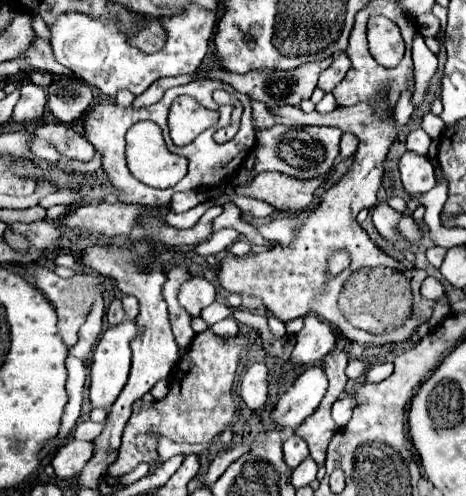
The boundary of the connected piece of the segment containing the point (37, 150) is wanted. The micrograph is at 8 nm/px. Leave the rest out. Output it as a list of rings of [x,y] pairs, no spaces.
[[[33,136],[33,140],[31,140],[31,152],[33,152],[37,158],[45,160],[45,162],[59,162],[59,160],[61,160],[61,154],[59,154],[51,144],[43,142],[43,140],[36,136]]]

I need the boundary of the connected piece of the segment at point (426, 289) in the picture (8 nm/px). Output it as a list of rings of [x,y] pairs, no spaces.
[[[428,276],[420,288],[421,295],[429,300],[437,300],[445,293],[442,283],[433,276]]]

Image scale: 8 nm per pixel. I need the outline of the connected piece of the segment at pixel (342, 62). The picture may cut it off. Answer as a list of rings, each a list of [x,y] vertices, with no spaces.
[[[347,54],[335,58],[333,64],[319,76],[319,84],[317,84],[317,88],[321,88],[323,92],[331,92],[331,90],[343,80],[343,76],[347,74],[347,68],[349,68],[349,66],[351,66],[351,62],[349,62]]]

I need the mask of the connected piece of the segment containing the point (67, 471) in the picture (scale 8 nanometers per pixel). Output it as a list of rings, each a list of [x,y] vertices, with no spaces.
[[[69,438],[53,456],[51,466],[55,468],[55,474],[61,480],[77,478],[83,470],[83,466],[93,456],[93,442],[81,442],[75,438]]]

